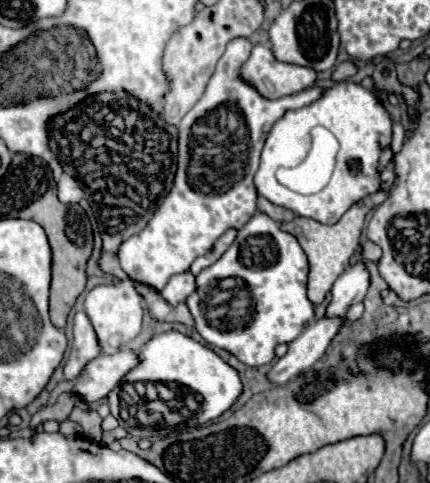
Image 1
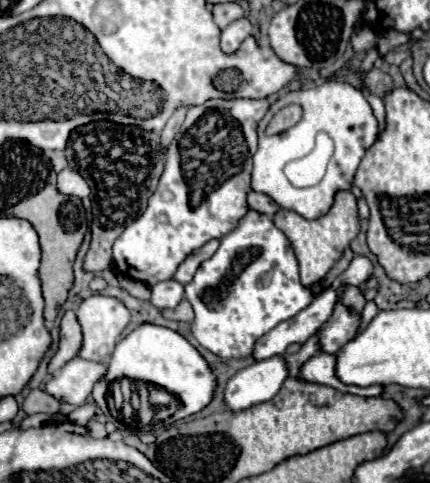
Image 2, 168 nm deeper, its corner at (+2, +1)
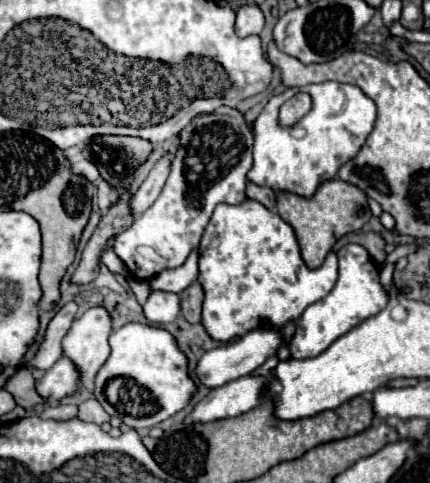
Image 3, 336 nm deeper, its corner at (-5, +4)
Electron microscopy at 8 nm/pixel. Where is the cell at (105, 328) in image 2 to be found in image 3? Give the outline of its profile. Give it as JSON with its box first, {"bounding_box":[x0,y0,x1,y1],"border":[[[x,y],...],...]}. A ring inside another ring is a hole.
{"bounding_box":[63,306,113,390],"border":[[[95,306],[73,322],[63,340],[63,352],[81,370],[81,386],[87,390],[93,390],[93,380],[111,354],[111,332],[113,316],[103,306]]]}

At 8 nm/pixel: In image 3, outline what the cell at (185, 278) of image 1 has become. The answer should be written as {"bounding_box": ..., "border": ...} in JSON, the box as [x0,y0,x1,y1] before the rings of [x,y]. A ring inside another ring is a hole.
{"bounding_box":[143,290,179,324],"border":[[[155,290],[147,298],[143,312],[153,324],[167,324],[179,316],[179,296],[173,292]]]}

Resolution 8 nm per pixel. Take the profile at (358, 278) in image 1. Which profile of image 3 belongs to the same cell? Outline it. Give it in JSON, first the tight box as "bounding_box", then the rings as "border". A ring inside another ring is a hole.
{"bounding_box":[197,328,283,388],"border":[[[257,328],[257,330],[251,330],[247,336],[241,336],[239,340],[231,342],[231,344],[225,344],[225,346],[219,346],[215,350],[209,350],[201,356],[199,364],[197,364],[197,380],[207,384],[209,388],[217,388],[217,386],[223,386],[225,382],[231,382],[235,378],[241,378],[245,374],[251,374],[255,368],[259,368],[267,358],[275,356],[279,346],[283,342],[283,334],[279,330],[271,330],[271,328]]]}

